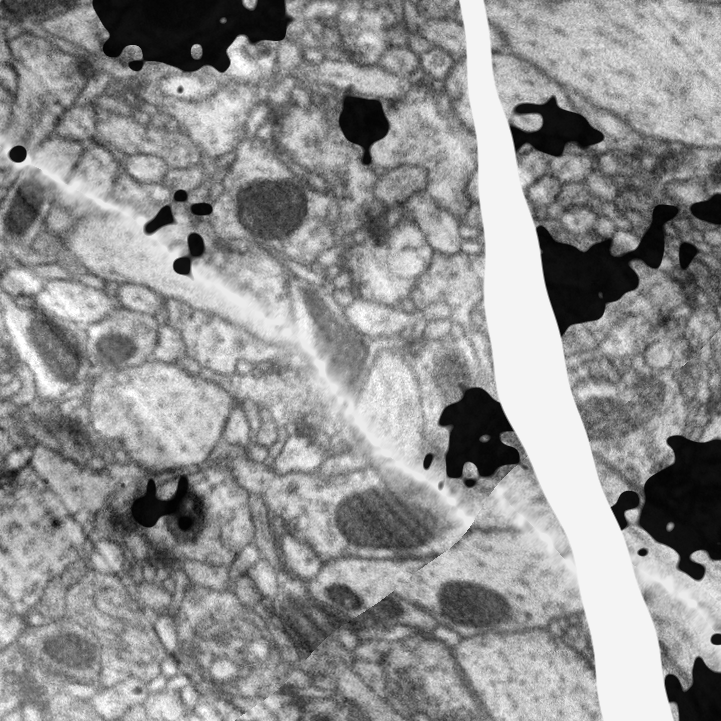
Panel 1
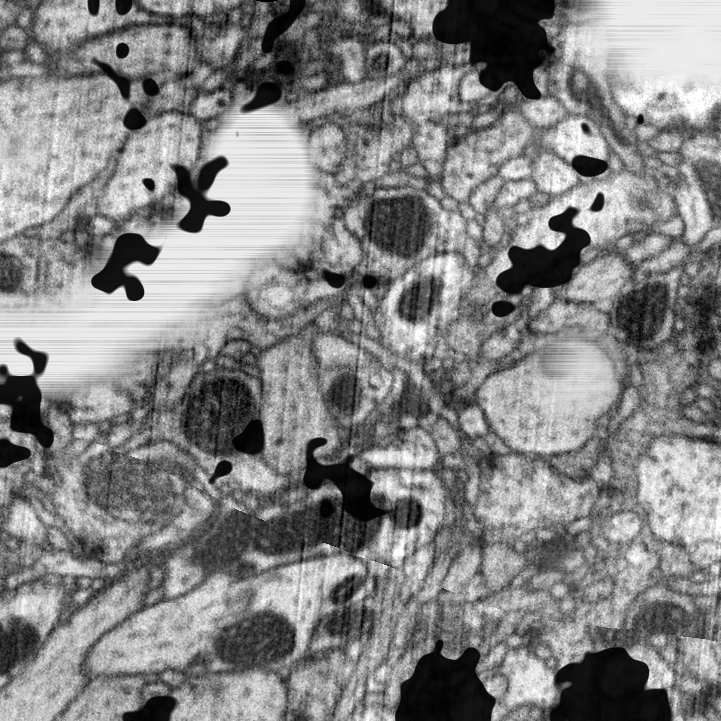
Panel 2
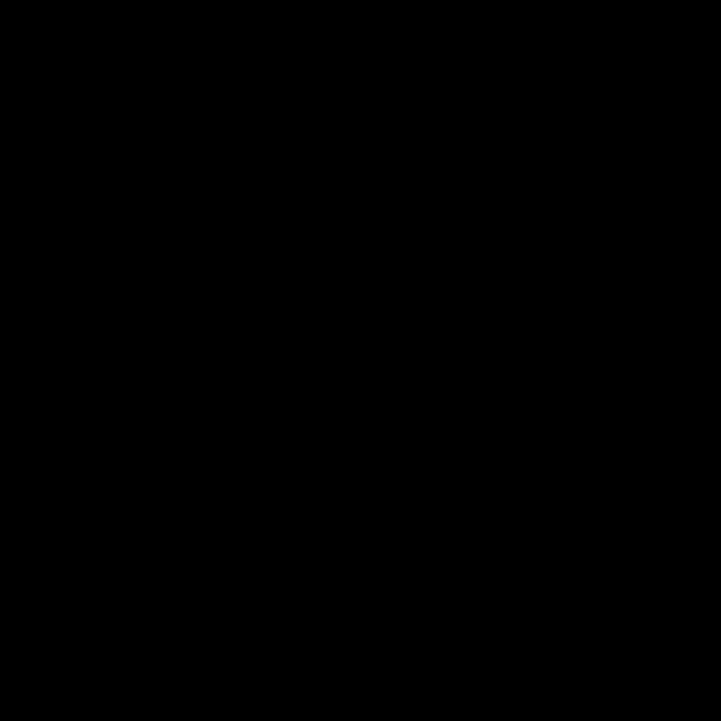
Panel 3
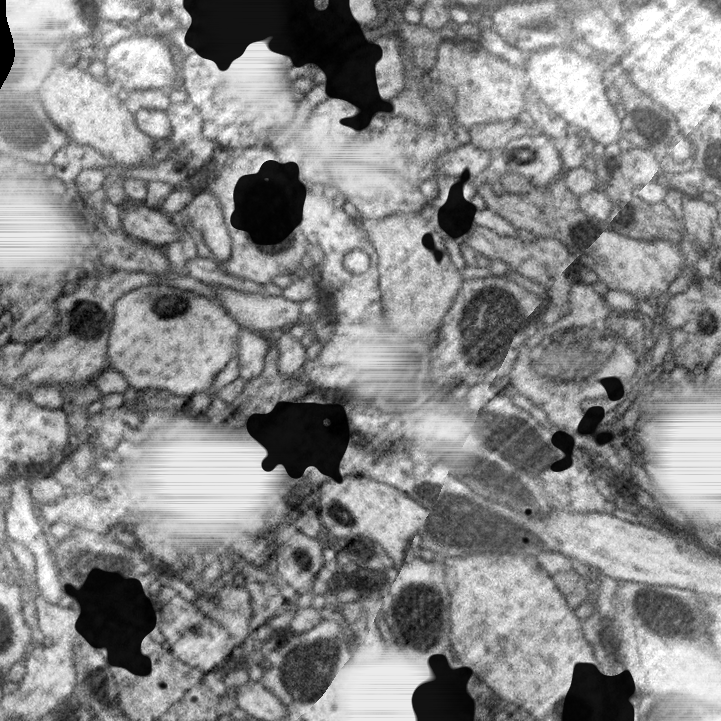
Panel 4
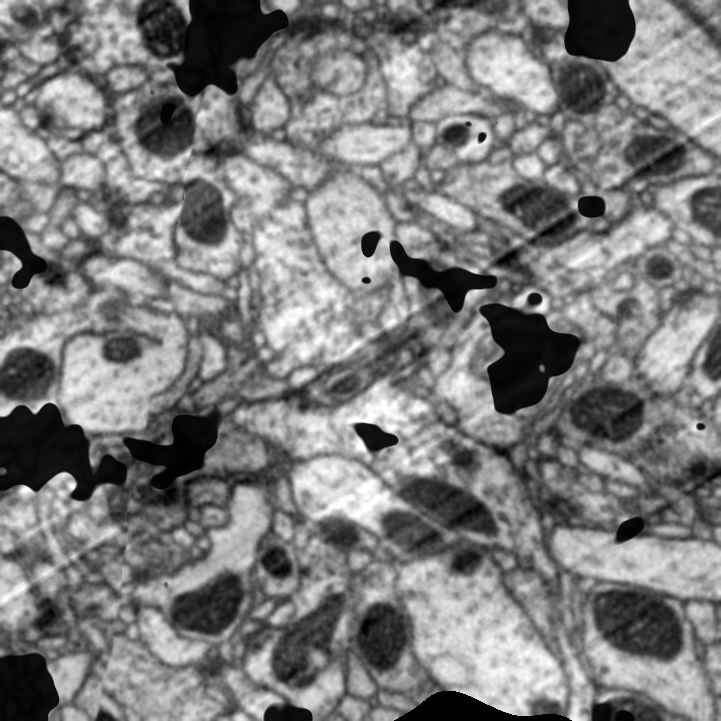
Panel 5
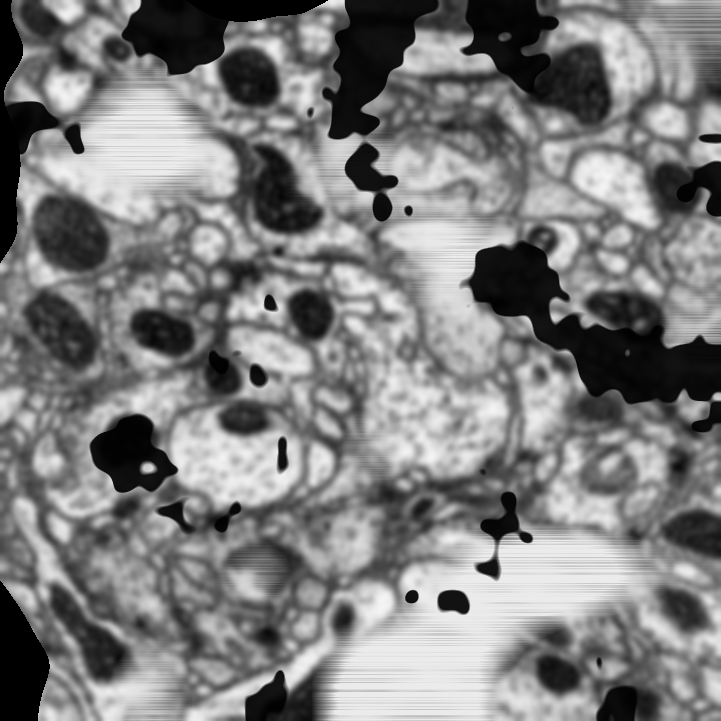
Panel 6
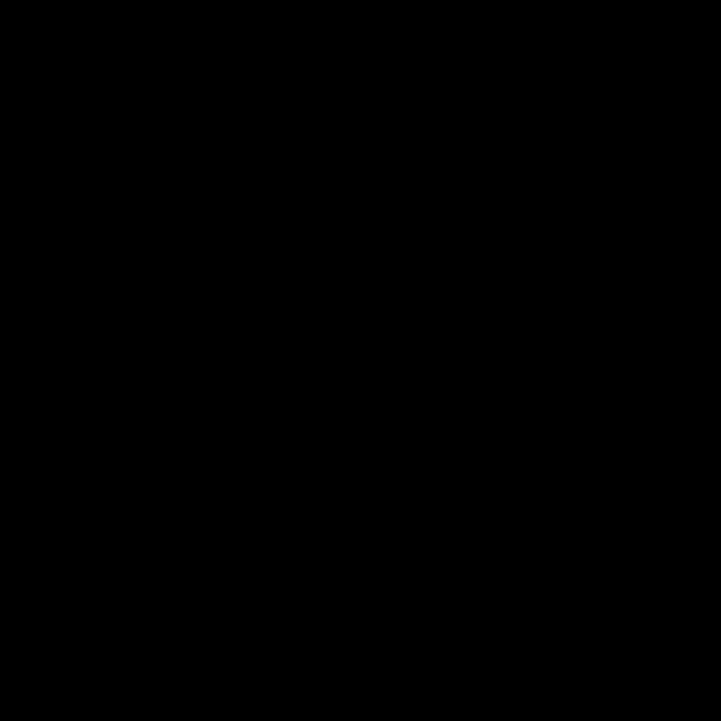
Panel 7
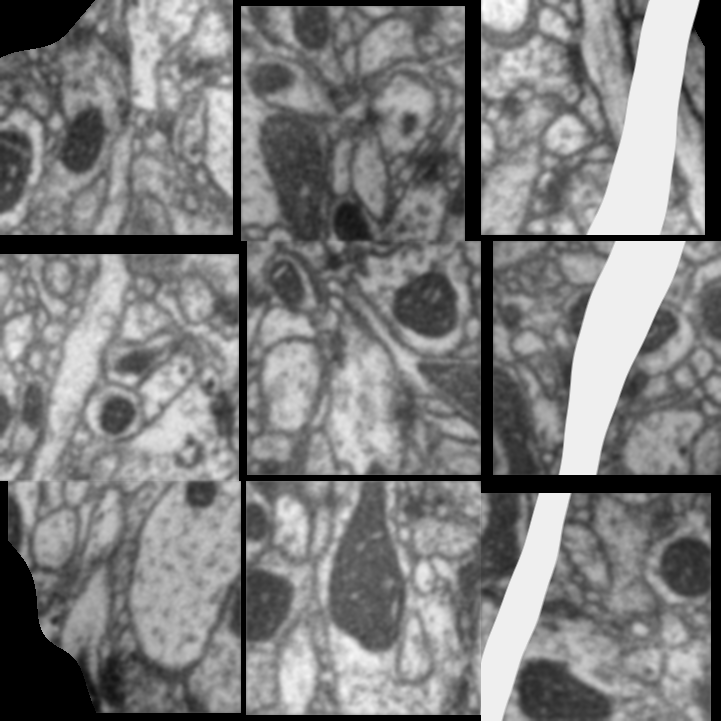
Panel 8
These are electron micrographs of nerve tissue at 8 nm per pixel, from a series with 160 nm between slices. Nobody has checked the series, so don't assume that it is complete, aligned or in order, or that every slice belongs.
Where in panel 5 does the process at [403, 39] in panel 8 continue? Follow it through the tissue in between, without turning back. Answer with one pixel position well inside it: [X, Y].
[84, 172]

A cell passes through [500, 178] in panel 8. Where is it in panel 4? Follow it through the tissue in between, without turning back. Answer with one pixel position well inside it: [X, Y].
[417, 281]

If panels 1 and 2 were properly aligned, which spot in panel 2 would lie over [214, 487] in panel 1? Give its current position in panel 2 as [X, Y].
[502, 476]

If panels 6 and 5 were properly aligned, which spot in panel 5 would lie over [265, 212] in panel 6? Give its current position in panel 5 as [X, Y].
[146, 144]

